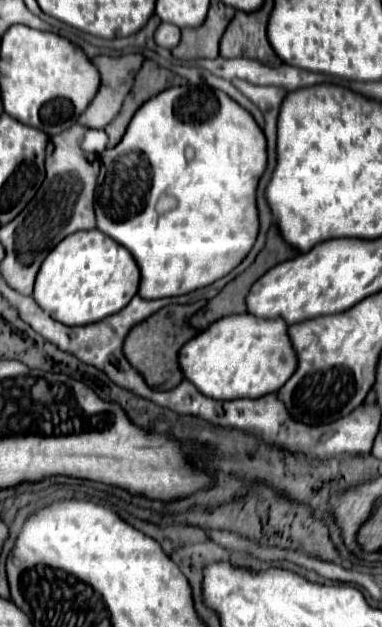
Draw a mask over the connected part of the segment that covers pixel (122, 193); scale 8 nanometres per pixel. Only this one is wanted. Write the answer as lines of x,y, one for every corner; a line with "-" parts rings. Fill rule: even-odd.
170,87
136,111
122,141
102,155
94,209
98,229
124,245
136,259
142,273
138,291
142,299
186,295
222,279
242,263
260,229
256,189
266,163
264,131
244,107
220,89
-
138,153
148,159
150,169
138,169

